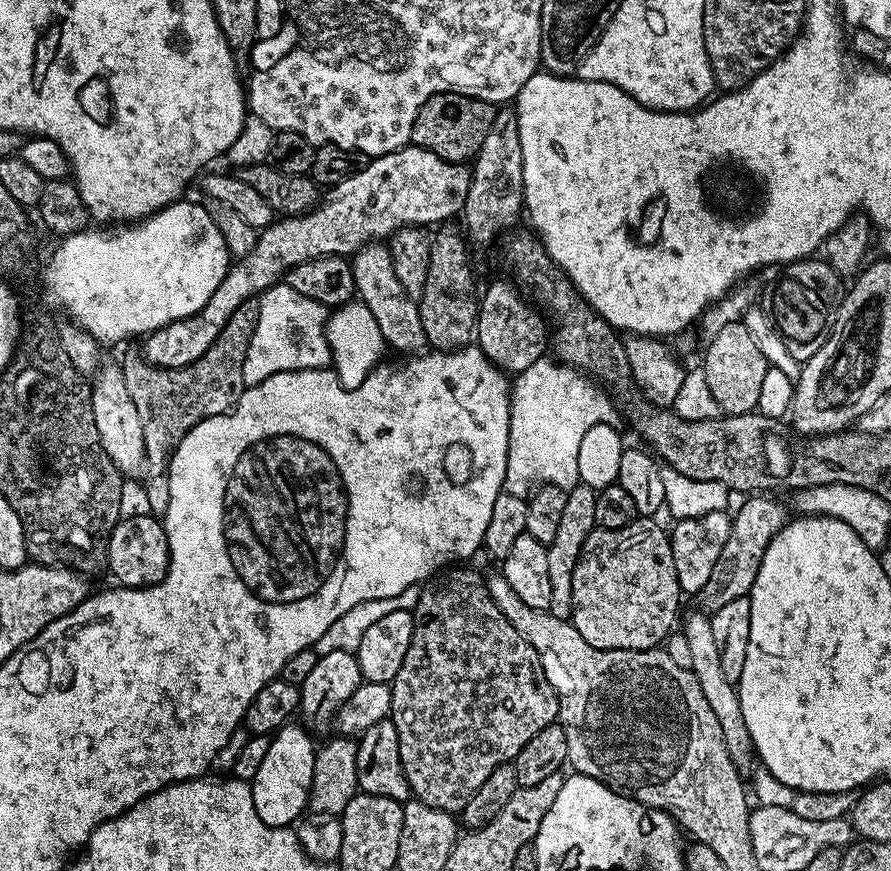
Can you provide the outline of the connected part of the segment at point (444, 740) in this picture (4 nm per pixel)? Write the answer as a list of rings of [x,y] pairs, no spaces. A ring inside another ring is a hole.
[[[452,566],[431,577],[420,588],[420,601],[416,603],[412,621],[414,634],[410,650],[402,658],[402,670],[390,682],[390,718],[398,730],[402,770],[415,799],[443,812],[460,814],[478,786],[498,766],[513,763],[522,746],[538,730],[557,723],[560,698],[550,686],[534,646],[498,610],[488,593],[485,577],[471,572],[468,566]]]

